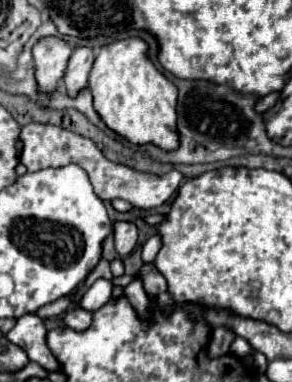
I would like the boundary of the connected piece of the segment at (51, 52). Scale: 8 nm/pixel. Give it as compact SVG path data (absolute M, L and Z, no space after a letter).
M57 37L41 39L33 47L33 63L35 63L35 81L37 91L41 95L53 95L59 89L61 79L65 77L65 67L69 63L69 55L73 49Z

